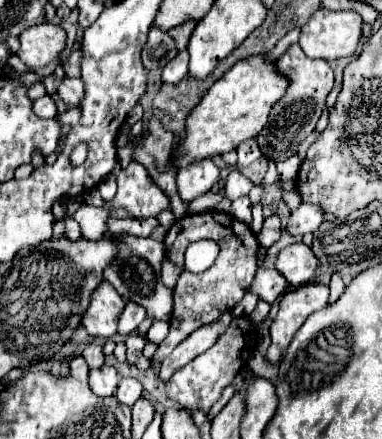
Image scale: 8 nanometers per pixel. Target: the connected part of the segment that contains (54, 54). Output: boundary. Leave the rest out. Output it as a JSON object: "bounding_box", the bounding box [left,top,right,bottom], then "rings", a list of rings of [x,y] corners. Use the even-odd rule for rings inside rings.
{"bounding_box":[16,22,66,70],"rings":[[[48,22],[26,28],[18,38],[20,48],[16,56],[32,70],[50,62],[58,62],[66,44],[66,32],[60,26]]]}

